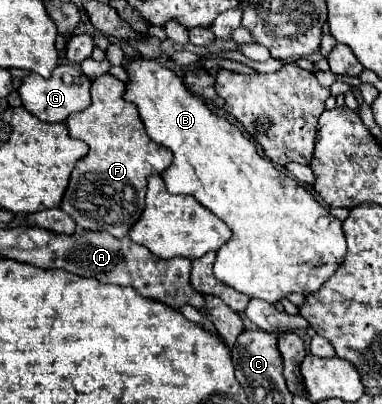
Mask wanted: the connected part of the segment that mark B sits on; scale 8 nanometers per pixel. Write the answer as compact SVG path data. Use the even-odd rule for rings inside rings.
M134 54L126 66L128 82L124 90L126 102L136 104L146 134L156 142L172 150L174 160L162 172L166 190L172 194L194 196L204 208L226 222L232 230L232 238L222 244L214 262L214 276L230 284L234 290L248 294L250 298L262 298L276 304L290 292L312 294L316 292L338 268L346 254L346 238L342 222L334 218L298 180L280 172L270 160L258 154L256 146L240 132L240 128L226 118L214 114L208 104L194 96L172 70L154 60L146 60Z

